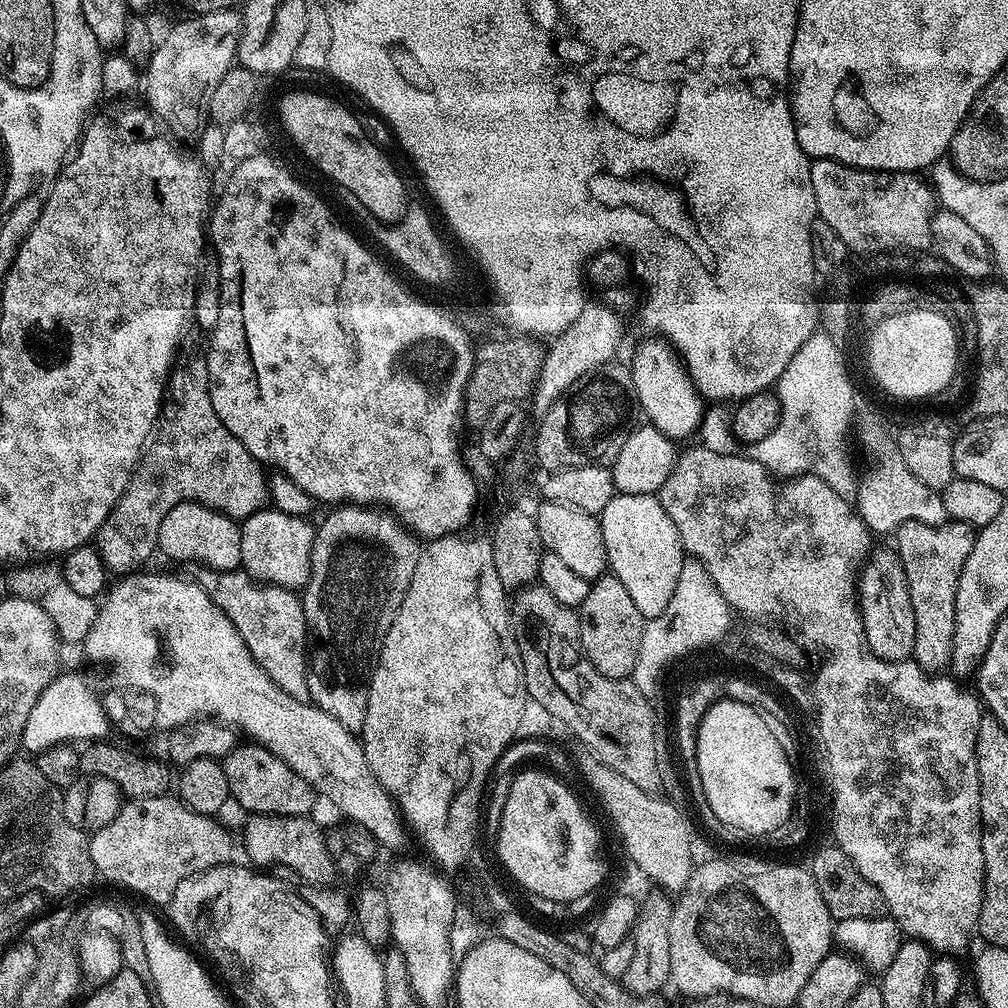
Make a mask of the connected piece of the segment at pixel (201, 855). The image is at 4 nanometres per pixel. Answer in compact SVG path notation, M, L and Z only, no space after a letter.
M172 794L129 799L121 803L114 822L91 833L88 845L101 877L153 900L148 901L153 905L168 906L178 882L233 859L232 840L218 821L187 808L183 800Z

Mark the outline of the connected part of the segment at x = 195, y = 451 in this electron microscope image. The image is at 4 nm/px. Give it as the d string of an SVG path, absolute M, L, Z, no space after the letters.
M186 348L177 355L168 373L168 387L154 439L145 447L135 472L128 479L122 498L118 498L116 503L120 508L120 568L126 569L128 574L143 569L152 552L154 556L157 551L158 526L162 518L174 510L174 506L182 502L194 502L212 508L231 520L243 522L247 516L265 511L270 500L265 465L256 460L250 450L246 450L246 446L242 446L242 442L230 434L230 430L226 430L222 418L218 418L214 410L205 353L196 348Z

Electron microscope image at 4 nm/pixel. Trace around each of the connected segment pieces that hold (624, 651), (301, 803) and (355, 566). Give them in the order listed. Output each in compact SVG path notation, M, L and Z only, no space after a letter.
M605 574L591 585L578 607L580 617L580 650L583 659L606 678L626 680L631 677L638 662L638 646L642 646L642 634L646 619L639 613L629 591L613 574Z
M237 743L235 748L230 749L223 756L222 763L228 783L229 797L233 801L237 800L245 808L245 813L261 816L308 816L311 813L312 799L314 799L312 787L297 772L290 770L290 766L286 766L286 762L282 762L282 758L270 754L270 750L266 750L261 744Z
M336 506L331 509L332 512L319 525L314 528L312 537L312 553L310 562L312 563L312 573L307 584L302 589L302 599L304 601L304 617L308 627L308 685L312 695L311 703L317 708L322 709L330 718L334 718L349 730L359 730L363 728L366 722L366 710L368 709L368 695L370 694L370 682L372 681L372 671L380 661L380 651L382 642L402 606L402 598L410 590L410 578L414 578L414 566L418 566L422 544L413 533L409 532L396 518L382 510L375 510L370 506Z

